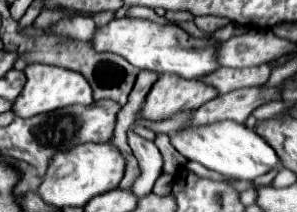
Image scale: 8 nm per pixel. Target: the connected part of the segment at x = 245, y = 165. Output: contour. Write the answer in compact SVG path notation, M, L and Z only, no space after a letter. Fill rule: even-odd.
M229 120L213 122L213 126L189 126L189 130L177 130L175 134L171 134L171 144L187 160L195 160L209 170L239 180L255 180L257 176L273 170L279 164L277 154L261 136L257 136L245 124Z

